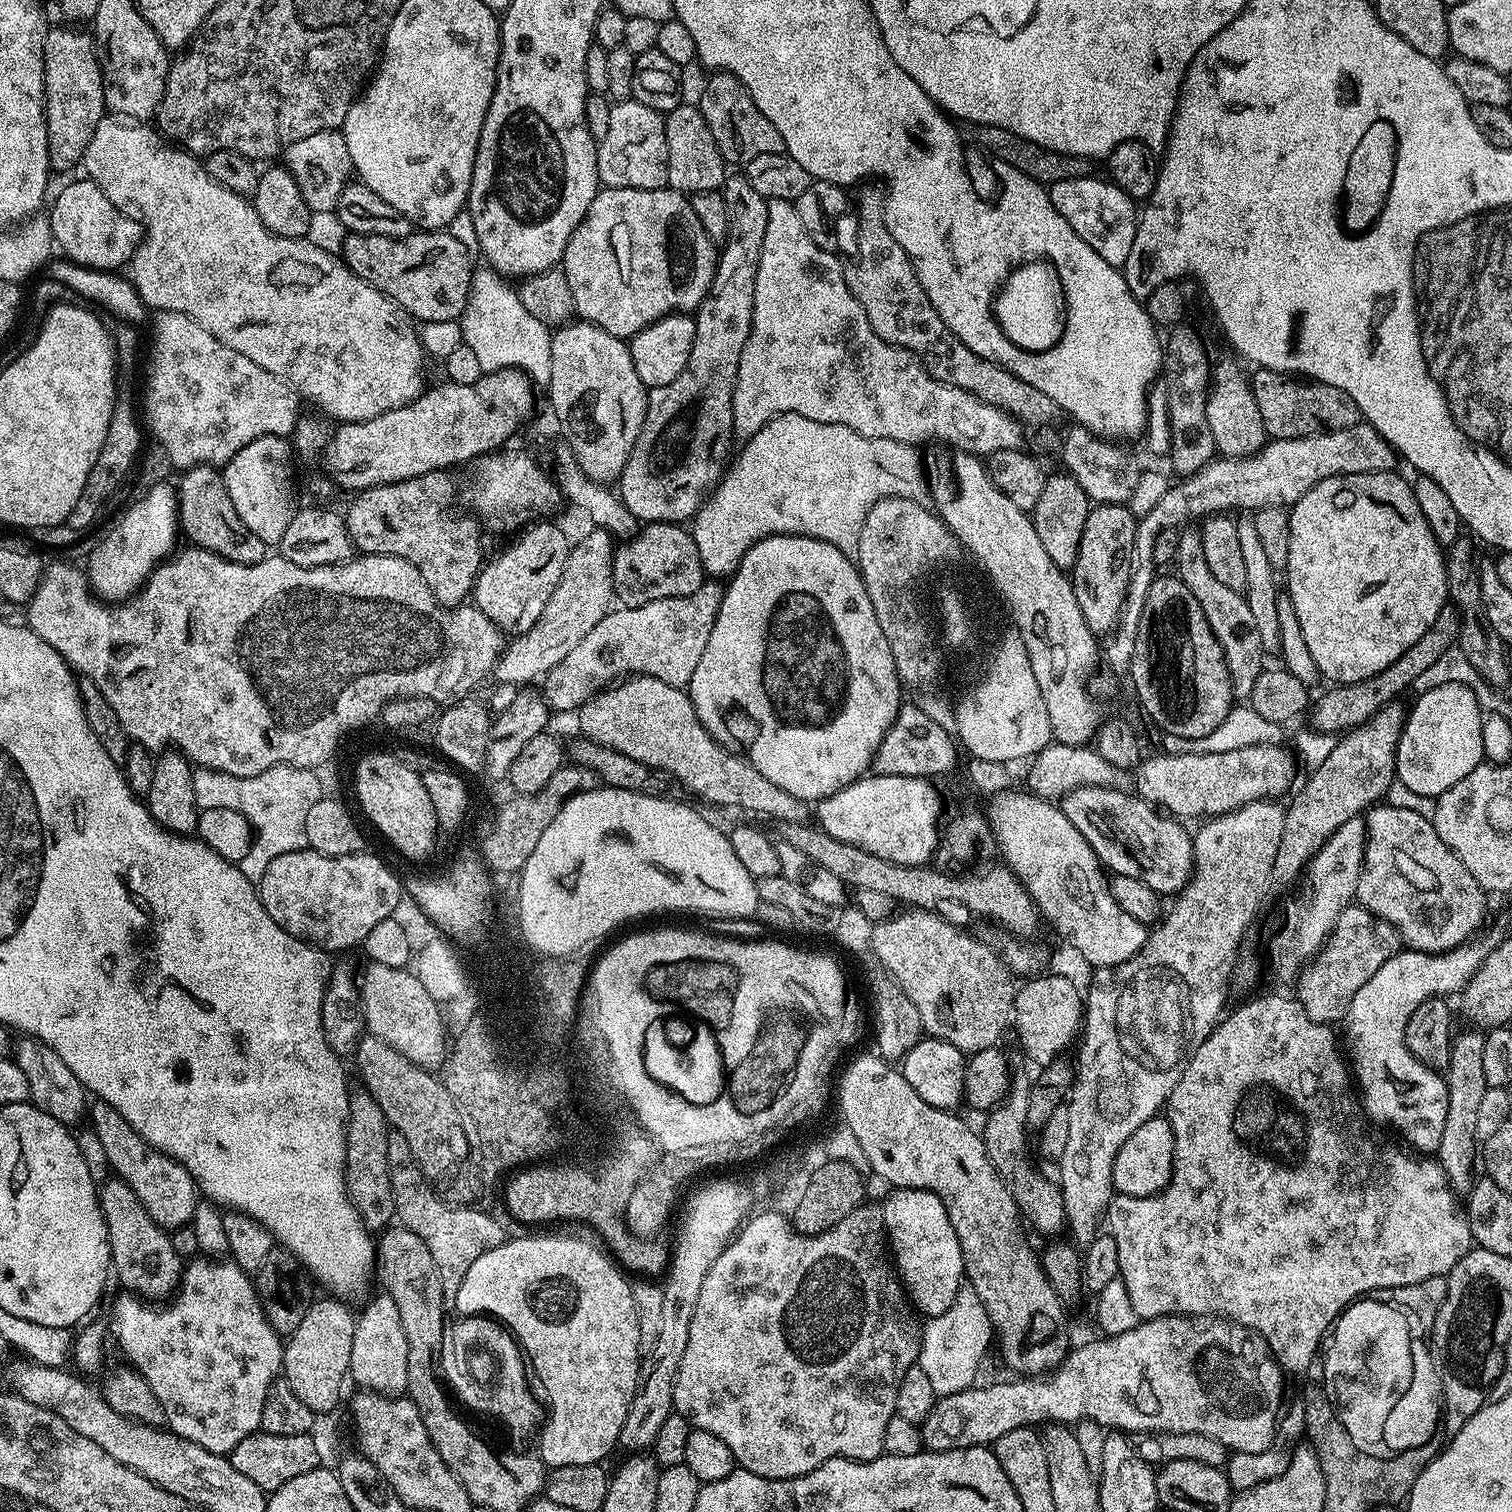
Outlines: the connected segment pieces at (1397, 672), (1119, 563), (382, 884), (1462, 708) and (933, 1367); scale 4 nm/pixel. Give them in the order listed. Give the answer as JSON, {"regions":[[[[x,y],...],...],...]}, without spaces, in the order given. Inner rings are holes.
{"regions":[[[[1447,604],[1438,612],[1433,625],[1426,630],[1422,638],[1414,646],[1410,646],[1410,649],[1392,662],[1386,670],[1379,671],[1377,675],[1363,679],[1362,682],[1331,687],[1330,691],[1320,697],[1317,703],[1315,701],[1310,710],[1313,722],[1311,725],[1320,732],[1340,734],[1368,723],[1375,713],[1393,700],[1399,699],[1399,695],[1406,688],[1411,689],[1416,678],[1439,660],[1445,650],[1457,645],[1459,634],[1459,613],[1453,605]]],[[[1098,504],[1089,507],[1086,526],[1082,526],[1082,540],[1078,546],[1078,558],[1074,562],[1074,566],[1070,569],[1070,579],[1072,581],[1072,589],[1074,590],[1074,598],[1078,598],[1078,610],[1082,610],[1082,618],[1086,618],[1086,626],[1090,626],[1090,630],[1097,634],[1111,633],[1113,629],[1115,629],[1116,624],[1120,621],[1120,610],[1124,605],[1126,582],[1130,574],[1130,546],[1134,542],[1134,530],[1136,529],[1136,522],[1138,519],[1137,513],[1132,513],[1130,509],[1131,507],[1123,504]]],[[[303,848],[297,852],[290,854],[280,854],[278,858],[274,858],[274,862],[270,862],[270,866],[266,868],[266,874],[258,881],[258,891],[260,894],[260,901],[262,906],[266,906],[266,914],[270,914],[270,918],[274,918],[274,922],[278,922],[278,926],[282,926],[282,930],[286,930],[294,938],[305,940],[307,944],[312,944],[316,948],[323,948],[329,954],[335,952],[344,952],[347,948],[363,945],[374,926],[382,922],[383,919],[391,917],[394,906],[398,904],[401,896],[401,877],[395,872],[392,873],[382,861],[376,856],[371,856],[371,851],[365,850],[362,852],[355,852],[349,856],[327,856],[321,852],[315,852],[313,848]]],[[[1458,682],[1436,686],[1434,689],[1419,693],[1415,698],[1416,705],[1407,709],[1404,729],[1396,747],[1396,779],[1402,782],[1402,786],[1410,786],[1410,790],[1416,791],[1417,794],[1435,798],[1450,790],[1454,782],[1462,782],[1462,778],[1466,778],[1470,770],[1485,763],[1482,740],[1485,717],[1482,715],[1474,690],[1459,685]]],[[[965,1282],[961,1284],[950,1310],[941,1316],[931,1317],[923,1325],[918,1367],[925,1372],[930,1386],[934,1386],[937,1397],[958,1394],[977,1383],[980,1359],[987,1354],[991,1344],[993,1347],[994,1333],[986,1306],[982,1306],[982,1298],[974,1294],[974,1286]]]]}

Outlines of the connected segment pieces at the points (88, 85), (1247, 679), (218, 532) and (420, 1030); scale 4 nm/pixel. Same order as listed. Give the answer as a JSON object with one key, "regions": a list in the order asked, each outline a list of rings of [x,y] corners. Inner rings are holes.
{"regions":[[[[80,26],[49,27],[44,33],[44,117],[52,168],[72,168],[84,159],[84,151],[106,115],[104,75],[91,31]]],[[[1199,531],[1180,532],[1180,541],[1174,561],[1175,571],[1180,580],[1198,598],[1198,606],[1202,606],[1202,614],[1206,616],[1206,622],[1218,640],[1218,646],[1222,648],[1226,670],[1230,674],[1230,686],[1232,695],[1237,701],[1244,702],[1251,697],[1254,682],[1260,677],[1260,673],[1266,667],[1266,653],[1262,646],[1262,637],[1258,634],[1250,606],[1246,606],[1246,598],[1243,594],[1230,590],[1230,586],[1222,586],[1214,574],[1210,574],[1210,566],[1206,566],[1206,558],[1202,558],[1202,542]]],[[[200,464],[187,469],[181,476],[184,477],[176,488],[176,511],[179,531],[188,535],[189,545],[210,550],[235,564],[257,564],[269,555],[269,545],[264,544],[234,510],[219,467]]],[[[365,963],[364,973],[358,976],[360,1014],[364,1017],[365,1029],[371,1035],[382,1038],[386,1046],[394,1046],[410,1062],[420,1068],[436,1070],[445,1063],[450,1040],[444,1037],[444,1016],[441,1005],[426,992],[415,971],[407,967]]]]}

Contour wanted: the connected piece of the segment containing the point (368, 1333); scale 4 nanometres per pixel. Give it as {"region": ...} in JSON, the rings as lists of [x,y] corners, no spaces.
{"region":[[[379,1294],[364,1309],[359,1309],[356,1317],[356,1329],[354,1330],[354,1346],[350,1350],[350,1366],[348,1367],[348,1375],[351,1383],[356,1383],[355,1386],[360,1390],[367,1390],[369,1392],[380,1392],[384,1396],[399,1396],[407,1393],[408,1391],[408,1379],[406,1378],[406,1354],[408,1353],[408,1343],[406,1342],[406,1333],[402,1330],[402,1318],[398,1314],[398,1305],[394,1302],[394,1298],[390,1298],[387,1294]]]}

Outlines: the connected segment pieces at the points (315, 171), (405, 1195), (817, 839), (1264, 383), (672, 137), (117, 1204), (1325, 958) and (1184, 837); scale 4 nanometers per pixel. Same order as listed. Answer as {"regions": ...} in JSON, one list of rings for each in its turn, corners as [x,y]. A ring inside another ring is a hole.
{"regions":[[[[322,130],[318,134],[310,134],[310,138],[302,138],[290,145],[287,152],[283,153],[282,160],[298,182],[298,188],[302,190],[302,198],[306,198],[308,209],[313,214],[335,213],[338,200],[342,198],[342,190],[354,176],[350,150],[346,146],[343,131]]],[[[389,1131],[386,1162],[394,1194],[395,1219],[403,1227],[414,1230],[414,1234],[418,1234],[418,1238],[426,1242],[426,1250],[430,1250],[430,1258],[434,1258],[434,1266],[438,1266],[438,1274],[442,1278],[445,1301],[455,1301],[458,1286],[462,1278],[466,1278],[466,1270],[470,1270],[470,1266],[474,1266],[474,1261],[482,1258],[486,1250],[494,1250],[504,1244],[504,1228],[490,1213],[484,1212],[488,1210],[457,1206],[437,1192],[425,1178],[424,1171],[410,1150],[410,1142],[406,1142],[401,1132]]],[[[779,822],[778,830],[779,839],[790,842],[790,846],[794,846],[794,850],[802,850],[802,854],[810,854],[814,862],[826,866],[826,870],[831,870],[849,889],[874,890],[875,893],[886,894],[899,905],[927,912],[939,910],[944,914],[951,910],[953,900],[976,916],[1000,920],[1008,934],[1016,938],[1032,938],[1028,936],[1034,935],[1036,927],[1042,924],[1040,909],[1032,901],[1032,895],[1011,868],[1003,863],[993,863],[975,874],[953,874],[942,872],[935,866],[899,864],[878,858],[878,854],[870,854],[865,848],[830,838],[830,834],[812,822]]],[[[1257,367],[1250,376],[1254,402],[1258,402],[1258,414],[1262,414],[1262,426],[1271,439],[1302,438],[1319,432],[1346,430],[1361,423],[1358,406],[1338,386],[1322,384],[1307,378],[1297,378],[1287,372],[1275,372]]],[[[681,102],[664,118],[666,126],[666,158],[668,159],[668,187],[675,192],[715,192],[723,189],[726,179],[726,161],[706,126],[706,118],[695,103]]],[[[109,1178],[99,1185],[100,1209],[108,1227],[108,1245],[112,1255],[114,1276],[120,1279],[121,1289],[141,1298],[168,1298],[180,1287],[185,1261],[174,1254],[174,1242],[165,1229],[150,1218],[146,1206],[127,1181]]],[[[1349,906],[1338,914],[1338,922],[1328,936],[1323,948],[1300,969],[1294,981],[1295,999],[1314,1018],[1329,1026],[1343,1021],[1354,994],[1370,982],[1370,977],[1396,952],[1401,951],[1402,941],[1396,928],[1390,922],[1378,918],[1370,910],[1359,906]]],[[[1082,786],[1067,792],[1059,801],[1058,807],[1074,822],[1078,834],[1090,842],[1090,850],[1100,859],[1101,865],[1109,873],[1126,878],[1138,878],[1150,890],[1157,894],[1172,892],[1179,894],[1192,877],[1192,836],[1183,828],[1179,819],[1157,810],[1146,800],[1131,791],[1102,786]]]]}

